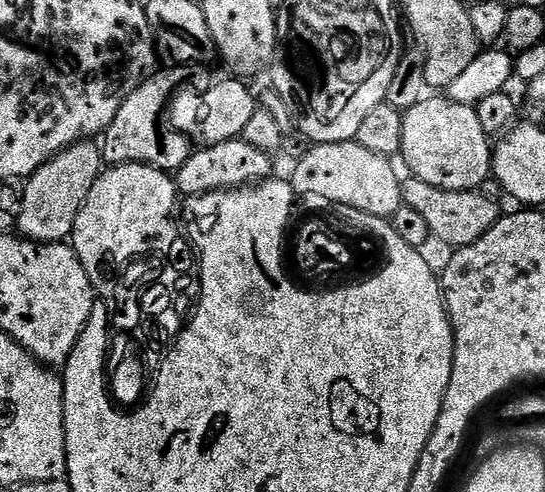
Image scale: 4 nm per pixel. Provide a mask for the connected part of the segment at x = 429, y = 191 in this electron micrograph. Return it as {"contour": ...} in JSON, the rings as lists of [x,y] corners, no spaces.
{"contour":[[[410,176],[404,177],[402,183],[403,205],[413,208],[413,212],[417,212],[417,216],[429,224],[434,241],[444,242],[450,248],[468,246],[481,240],[481,236],[485,236],[485,232],[489,232],[489,228],[493,228],[493,224],[497,224],[501,217],[498,204],[479,190],[433,188],[433,184],[425,184],[425,180]]]}

